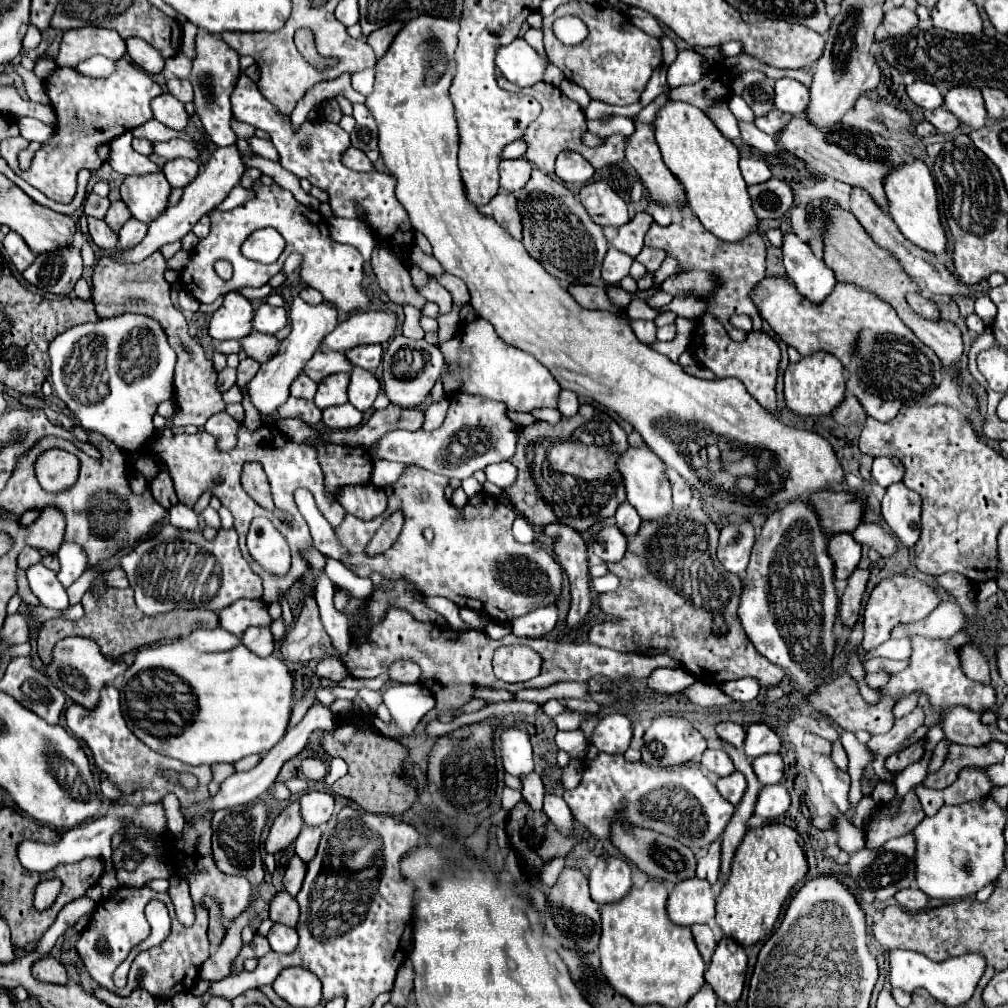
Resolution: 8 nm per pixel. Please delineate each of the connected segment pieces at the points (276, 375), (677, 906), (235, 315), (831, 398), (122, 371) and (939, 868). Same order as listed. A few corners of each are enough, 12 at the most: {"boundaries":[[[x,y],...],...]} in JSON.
{"boundaries":[[[291,302],[291,334],[245,386],[261,416],[291,382],[337,326],[327,302]],[[697,876],[669,892],[667,914],[679,926],[715,918],[711,884]],[[229,292],[211,318],[215,340],[241,340],[251,334],[251,302]],[[827,352],[783,374],[787,406],[831,414],[845,398],[843,364]],[[121,314],[51,342],[51,386],[127,454],[173,398],[159,322]],[[943,806],[917,834],[931,898],[977,894],[1003,870],[1007,812]]]}

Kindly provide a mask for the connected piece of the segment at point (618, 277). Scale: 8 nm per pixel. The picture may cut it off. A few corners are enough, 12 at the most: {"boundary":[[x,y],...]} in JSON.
{"boundary":[[609,246],[603,268],[605,284],[619,284],[633,258]]}

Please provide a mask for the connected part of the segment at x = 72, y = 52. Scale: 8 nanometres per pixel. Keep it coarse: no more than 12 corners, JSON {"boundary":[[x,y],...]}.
{"boundary":[[73,28],[63,34],[57,66],[75,68],[101,54],[123,58],[115,30]]}

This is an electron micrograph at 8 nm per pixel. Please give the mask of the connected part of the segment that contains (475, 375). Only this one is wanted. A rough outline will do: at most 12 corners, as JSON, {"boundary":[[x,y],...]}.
{"boundary":[[483,318],[439,344],[445,392],[557,408],[551,372]]}

